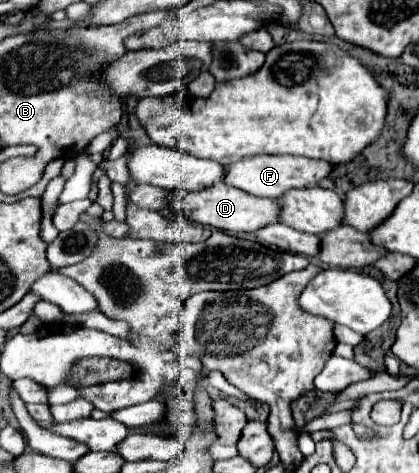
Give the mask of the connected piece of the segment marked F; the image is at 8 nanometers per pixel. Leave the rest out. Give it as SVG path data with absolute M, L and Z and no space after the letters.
M258 155L258 157L250 157L250 159L244 159L244 161L238 161L230 167L226 167L224 181L250 195L278 199L288 189L316 187L324 177L328 177L332 173L332 169L334 169L334 165L328 161L310 159L310 157L302 157L302 155Z

